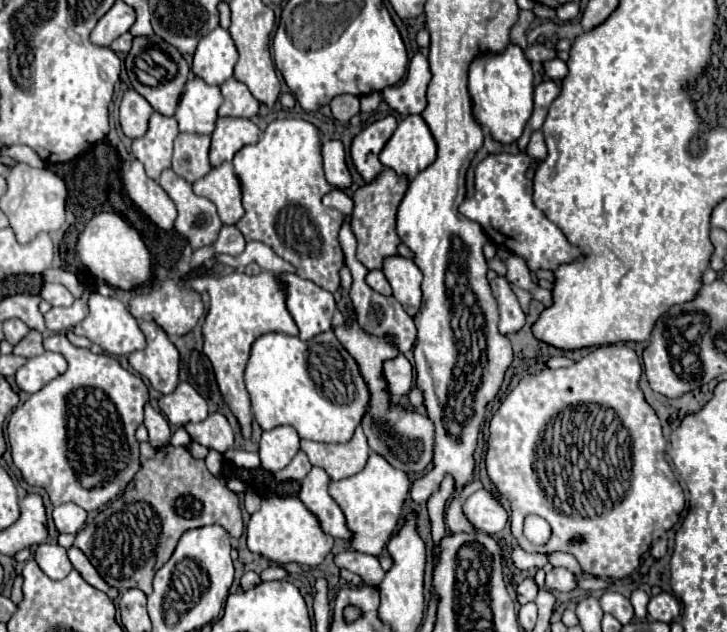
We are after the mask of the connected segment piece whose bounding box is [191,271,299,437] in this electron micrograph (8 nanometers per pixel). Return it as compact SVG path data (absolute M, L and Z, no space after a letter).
M261 271L259 275L247 275L247 273L229 273L222 277L202 275L191 281L191 287L197 291L209 293L209 311L203 323L203 337L205 347L203 353L209 357L215 379L221 389L221 395L233 415L237 417L243 437L251 437L251 403L249 393L243 381L243 371L249 359L249 349L253 341L271 331L281 331L285 335L297 335L299 329L287 309L287 293L285 285L277 279L273 271Z

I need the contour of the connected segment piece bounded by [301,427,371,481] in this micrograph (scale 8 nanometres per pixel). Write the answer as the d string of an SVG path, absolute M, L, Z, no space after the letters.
M361 427L355 429L355 435L347 443L317 443L317 441L301 441L301 449L307 453L311 465L325 469L331 481L339 481L359 473L369 457L367 437Z

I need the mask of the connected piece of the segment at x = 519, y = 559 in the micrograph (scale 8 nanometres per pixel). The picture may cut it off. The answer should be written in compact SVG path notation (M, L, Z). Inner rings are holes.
M519 545L517 547L511 547L509 549L509 561L519 569L519 571L525 571L525 569L531 569L531 567L543 567L547 563L547 555L541 555L541 553L527 553L523 551Z

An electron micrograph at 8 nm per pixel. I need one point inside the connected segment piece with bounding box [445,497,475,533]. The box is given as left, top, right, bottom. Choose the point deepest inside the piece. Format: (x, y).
(453, 517)

